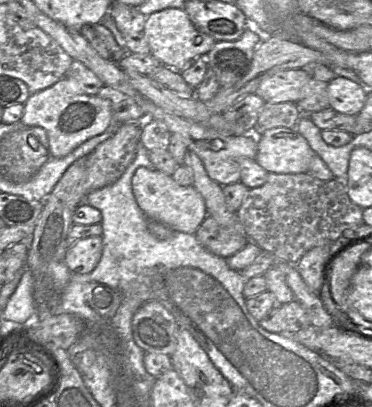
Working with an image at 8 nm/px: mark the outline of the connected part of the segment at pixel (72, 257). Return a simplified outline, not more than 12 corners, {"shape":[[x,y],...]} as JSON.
{"shape":[[102,236],[80,239],[68,247],[71,274],[87,274],[98,265]]}

